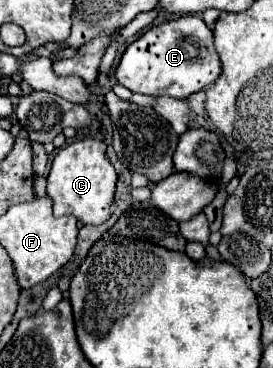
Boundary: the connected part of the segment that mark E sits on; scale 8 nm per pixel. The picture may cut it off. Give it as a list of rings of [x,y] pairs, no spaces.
[[[182,16],[146,30],[136,38],[116,68],[116,78],[132,92],[148,96],[188,98],[192,92],[204,90],[220,74],[220,60],[214,50],[214,34],[200,16]]]

